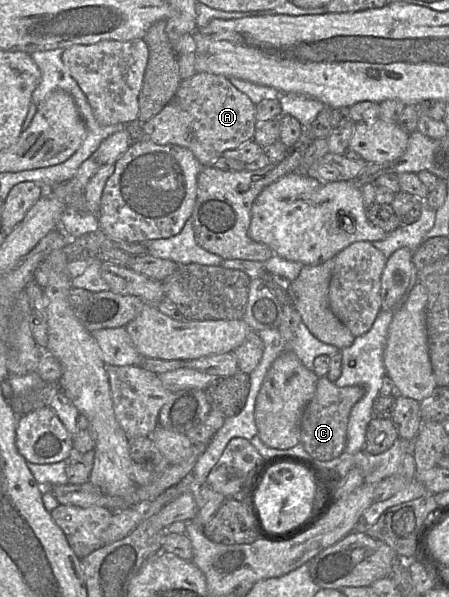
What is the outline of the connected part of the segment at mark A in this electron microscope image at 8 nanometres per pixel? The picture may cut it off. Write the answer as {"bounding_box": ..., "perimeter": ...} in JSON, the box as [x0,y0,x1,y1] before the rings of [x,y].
{"bounding_box":[141,72,257,166],"perimeter":[[[197,72],[182,80],[171,101],[154,117],[141,123],[143,136],[159,145],[179,145],[189,149],[202,166],[212,166],[226,150],[237,149],[253,140],[257,127],[256,105],[223,75]]]}

